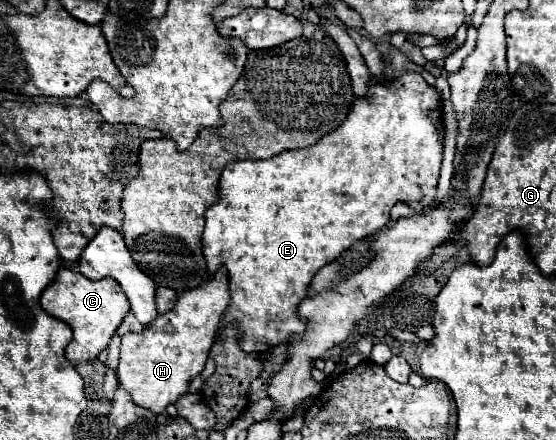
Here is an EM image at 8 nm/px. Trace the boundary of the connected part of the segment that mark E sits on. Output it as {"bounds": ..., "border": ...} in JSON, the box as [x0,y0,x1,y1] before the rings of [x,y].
{"bounds":[203,70,443,352],"border":[[[407,70],[393,80],[371,78],[367,94],[353,100],[341,128],[325,134],[321,142],[301,150],[285,150],[267,160],[235,160],[223,168],[217,202],[205,212],[203,254],[209,274],[221,264],[227,266],[231,304],[223,322],[239,322],[245,352],[267,352],[277,344],[285,344],[291,332],[301,334],[305,324],[297,318],[297,306],[317,270],[339,258],[353,242],[387,228],[393,204],[407,202],[413,210],[433,204],[443,158],[443,136],[439,92],[419,72]]]}

